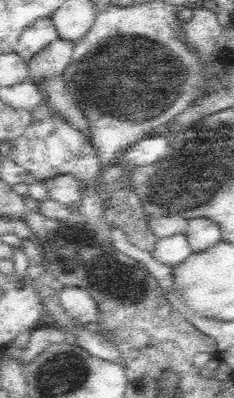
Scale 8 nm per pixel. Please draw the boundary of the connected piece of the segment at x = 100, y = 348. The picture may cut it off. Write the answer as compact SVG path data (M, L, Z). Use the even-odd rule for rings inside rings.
M49 291L45 297L43 297L45 305L43 305L43 311L47 315L53 317L53 325L59 325L59 327L69 327L69 331L73 331L75 335L75 343L83 349L87 349L93 357L97 359L103 359L103 361L111 361L111 363L117 363L121 367L127 367L123 363L123 357L121 357L121 351L111 343L107 341L105 337L101 337L101 333L91 333L87 329L81 329L81 327L75 327L73 319L69 319L65 315L65 309L61 307L59 303L59 293L57 291Z

